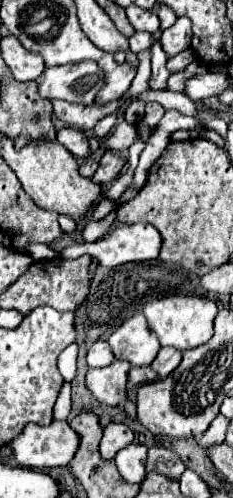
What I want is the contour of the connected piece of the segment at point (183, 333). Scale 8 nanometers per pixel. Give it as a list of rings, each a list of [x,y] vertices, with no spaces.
[[[171,295],[171,297],[149,301],[143,313],[149,321],[151,331],[155,331],[163,347],[175,347],[187,351],[207,343],[207,339],[213,337],[213,319],[217,315],[217,305],[211,299],[201,299],[193,295]]]

